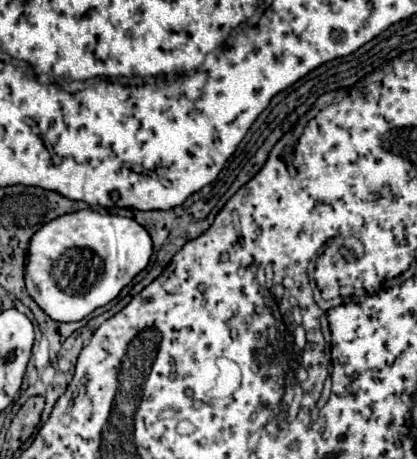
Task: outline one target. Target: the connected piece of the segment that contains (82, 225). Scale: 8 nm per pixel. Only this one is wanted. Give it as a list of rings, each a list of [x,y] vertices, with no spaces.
[[[82,209],[82,211],[76,211],[76,213],[66,213],[64,217],[56,217],[56,221],[50,221],[48,225],[44,225],[44,229],[38,229],[28,245],[28,257],[26,257],[26,269],[24,269],[24,279],[26,279],[26,289],[28,289],[28,295],[36,301],[36,305],[54,321],[80,321],[84,319],[86,315],[90,315],[94,309],[110,303],[142,269],[146,269],[148,261],[150,261],[150,255],[152,255],[152,241],[150,241],[150,235],[148,231],[138,225],[134,219],[130,217],[118,217],[118,215],[100,215],[92,209]]]

